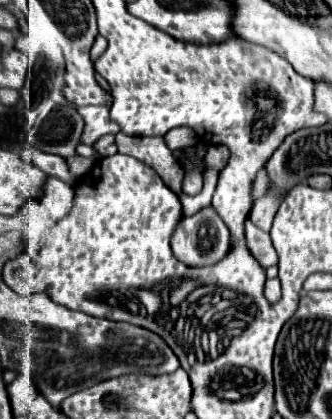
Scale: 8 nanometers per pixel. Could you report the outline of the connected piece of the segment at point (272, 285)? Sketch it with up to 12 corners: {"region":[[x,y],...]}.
{"region":[[267,279],[265,297],[269,303],[281,299],[279,279]]}

